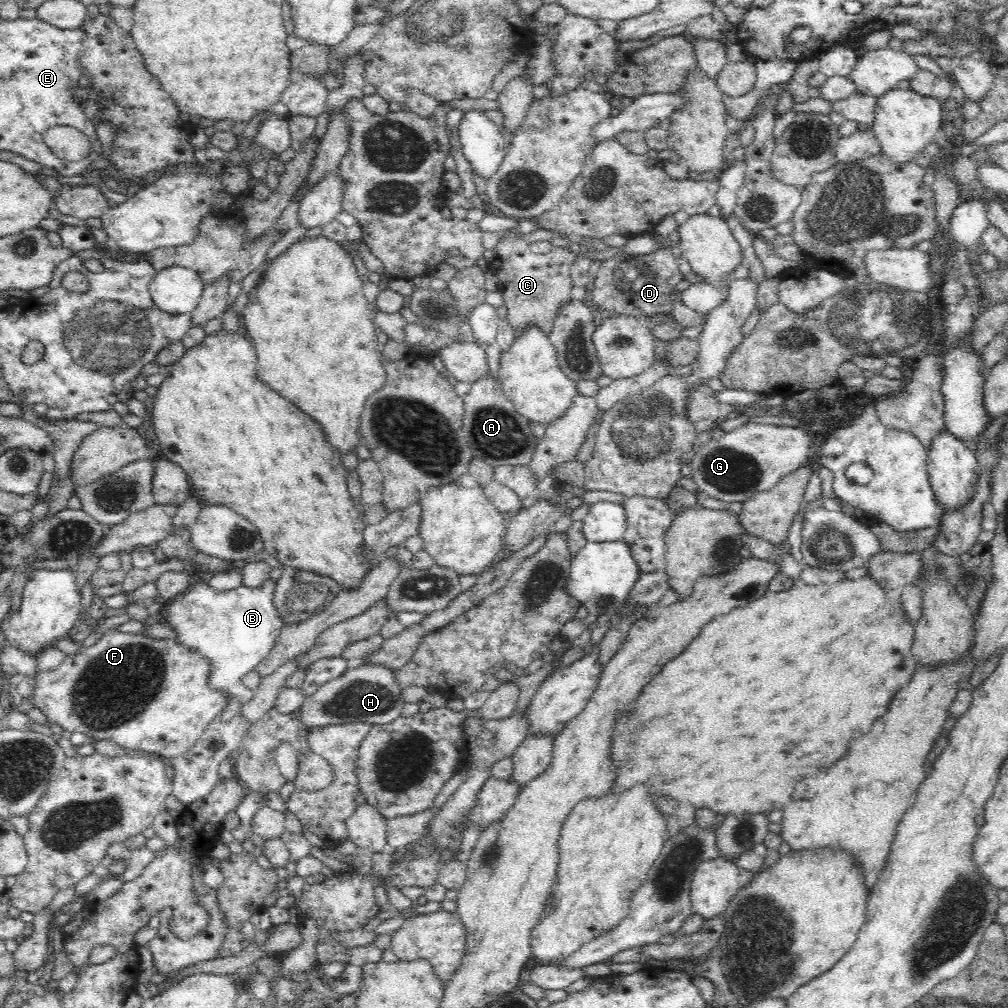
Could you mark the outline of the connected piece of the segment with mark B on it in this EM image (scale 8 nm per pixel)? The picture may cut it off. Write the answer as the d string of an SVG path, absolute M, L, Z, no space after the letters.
M196 578L194 586L189 585L182 598L168 604L166 620L162 623L174 628L176 638L172 639L172 642L176 643L176 646L184 647L184 650L194 650L196 654L202 654L200 658L208 659L210 664L208 686L213 692L228 692L227 699L234 697L239 701L239 698L242 698L242 704L252 702L254 694L250 694L250 690L242 684L242 679L267 658L284 626L276 607L272 605L274 588L275 581L268 579L260 585L242 585L232 590L216 590L209 585L209 580L206 583Z

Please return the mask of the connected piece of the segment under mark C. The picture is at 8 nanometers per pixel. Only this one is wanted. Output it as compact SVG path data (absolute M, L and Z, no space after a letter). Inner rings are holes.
M538 229L530 235L511 234L500 239L493 249L495 258L491 261L489 271L499 279L497 290L501 291L504 297L504 305L507 307L506 322L514 330L515 338L531 325L549 334L553 330L558 308L571 299L573 284L570 267L578 255L569 246L554 246L546 254L532 252L529 244L541 240L552 240L552 232Z

